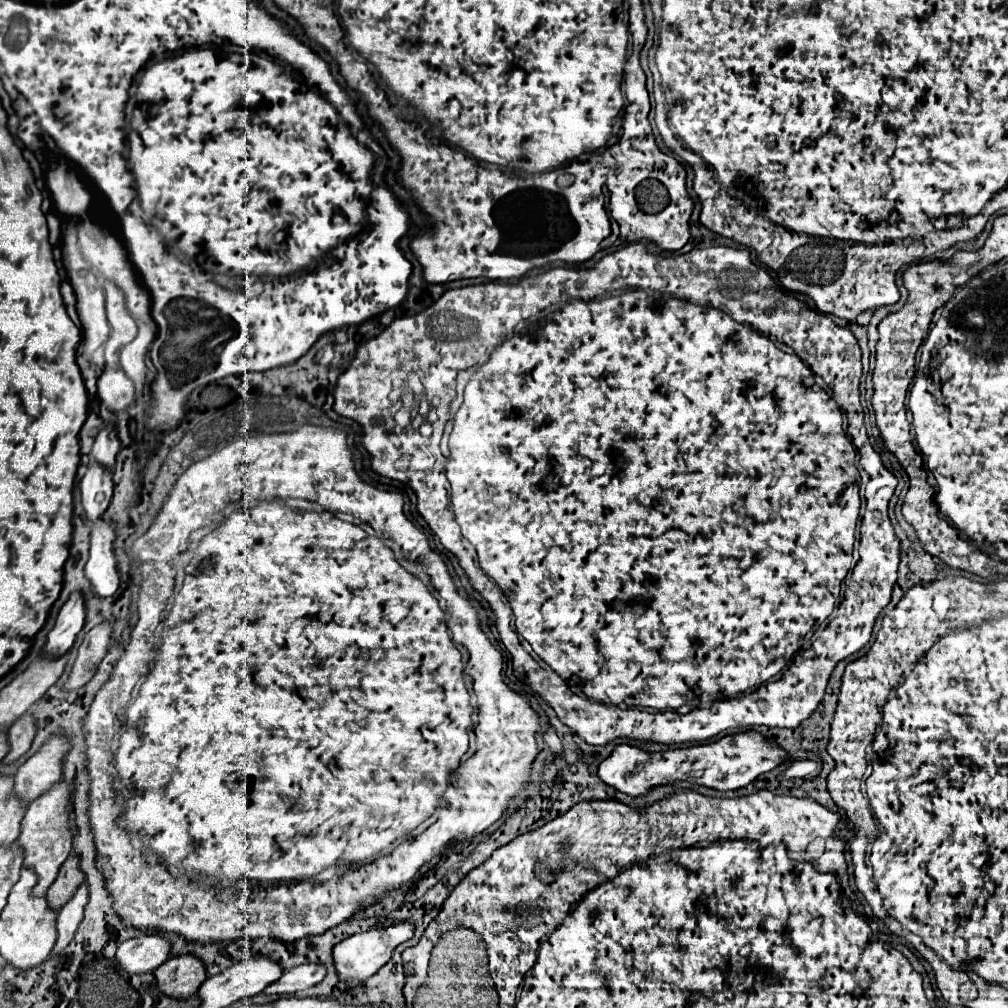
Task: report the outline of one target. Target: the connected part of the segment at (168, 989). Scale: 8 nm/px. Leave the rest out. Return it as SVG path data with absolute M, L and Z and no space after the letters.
M171 956L155 970L157 988L173 998L187 998L199 990L205 982L207 972L203 962L193 956Z

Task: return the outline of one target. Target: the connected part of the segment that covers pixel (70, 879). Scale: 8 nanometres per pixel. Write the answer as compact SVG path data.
M71 854L63 862L57 880L47 890L47 900L49 900L51 908L59 910L75 894L75 890L83 884L83 880L85 880L85 874L83 874L83 870L79 866L79 856Z

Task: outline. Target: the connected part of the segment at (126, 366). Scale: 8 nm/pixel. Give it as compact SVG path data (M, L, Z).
M137 320L137 326L139 326L139 334L137 338L127 344L127 348L123 348L121 352L121 368L127 372L127 376L131 376L131 380L135 380L135 386L137 386L137 396L141 396L143 392L143 386L145 386L145 356L147 356L147 348L157 332L157 326L153 322L143 322L143 320Z

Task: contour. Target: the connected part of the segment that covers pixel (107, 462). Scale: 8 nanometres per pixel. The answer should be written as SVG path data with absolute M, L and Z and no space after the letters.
M105 426L97 438L95 438L95 444L93 444L93 450L91 450L91 456L95 460L99 460L105 468L113 468L115 464L115 456L121 448L121 442L119 442L119 436L117 436L117 430L115 426Z

